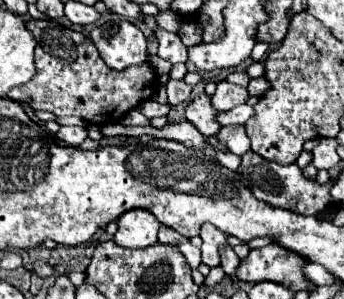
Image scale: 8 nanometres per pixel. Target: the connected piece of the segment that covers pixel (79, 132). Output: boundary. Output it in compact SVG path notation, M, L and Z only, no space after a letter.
M61 126L55 136L67 146L77 146L87 138L87 130L83 126Z

